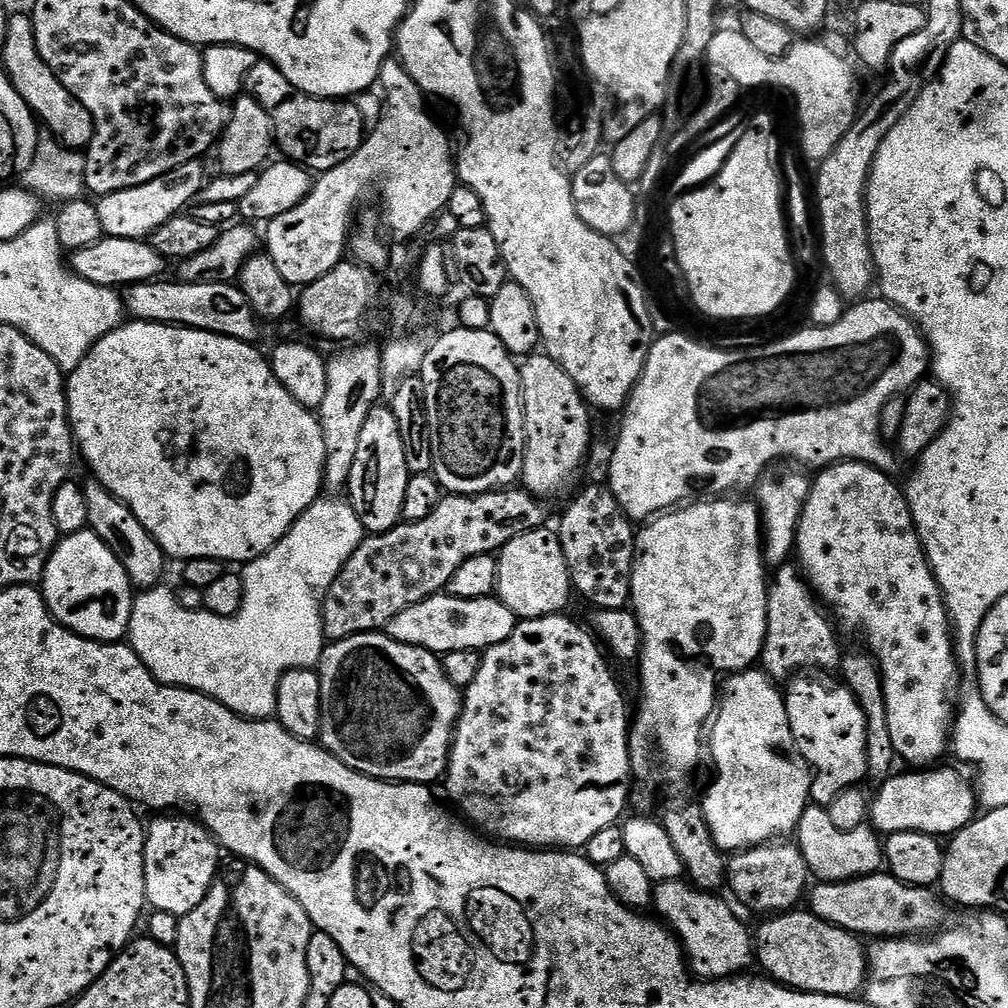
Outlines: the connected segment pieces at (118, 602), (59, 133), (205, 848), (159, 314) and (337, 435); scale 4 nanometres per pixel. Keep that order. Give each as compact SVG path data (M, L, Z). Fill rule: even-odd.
M85 530L78 534L70 534L57 543L44 571L42 591L52 617L71 632L77 632L79 636L88 640L99 640L101 644L114 644L127 637L132 617L134 589L122 562L114 554L114 550L110 550L110 546L106 546L102 538L98 538L96 532Z
M27 11L20 12L17 16L16 13L9 15L8 34L6 42L2 45L2 52L4 52L3 71L8 73L13 86L18 90L18 94L22 94L29 110L38 118L39 123L43 127L45 124L49 128L47 131L67 149L87 149L88 143L96 133L96 122L92 119L90 110L70 90L66 90L62 82L58 82L54 70L50 70L50 66L42 62L34 38L32 17Z
M180 814L157 815L160 817L152 825L147 825L144 838L144 894L155 911L181 917L193 912L216 883L216 867L220 864L222 849L199 819L187 820L176 815Z
M157 278L127 285L122 296L127 315L151 324L175 324L177 328L197 328L203 332L213 332L245 342L256 342L259 338L261 321L250 306L246 294L235 283L181 284L179 279L168 279Z
M372 344L348 346L341 356L328 360L328 381L326 399L318 409L322 434L326 438L326 466L324 467L324 488L336 494L347 489L350 470L354 470L354 458L358 454L358 438L362 435L362 426L366 414L377 407L384 387L384 373L380 370L382 355L379 347Z

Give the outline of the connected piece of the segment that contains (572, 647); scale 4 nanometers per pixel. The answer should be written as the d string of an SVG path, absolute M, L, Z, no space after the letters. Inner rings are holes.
M568 614L520 620L510 638L498 642L483 653L478 674L463 693L460 720L456 723L456 734L452 737L448 771L444 773L442 787L445 794L465 812L463 815L481 833L497 841L511 842L513 845L527 846L533 850L580 850L588 845L594 834L598 834L598 830L606 830L606 826L617 823L625 815L623 812L628 799L633 799L632 759L628 749L630 706L628 710L628 704L624 701L624 696L620 693L607 662L604 661L605 653L597 637L587 627L585 628L575 624Z

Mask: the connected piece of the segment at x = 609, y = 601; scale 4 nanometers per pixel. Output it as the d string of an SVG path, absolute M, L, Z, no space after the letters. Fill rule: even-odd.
M607 483L586 485L565 506L558 527L562 554L566 554L575 595L589 600L593 609L629 607L636 561L636 533L633 521L629 520L622 506L618 506L618 498L614 498Z

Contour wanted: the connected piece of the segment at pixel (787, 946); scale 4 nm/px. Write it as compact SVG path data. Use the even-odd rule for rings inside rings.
M800 911L765 919L768 921L754 936L758 964L765 968L763 971L771 979L797 992L855 997L863 989L868 974L865 945L860 945L863 943L846 929L818 919L811 911Z

